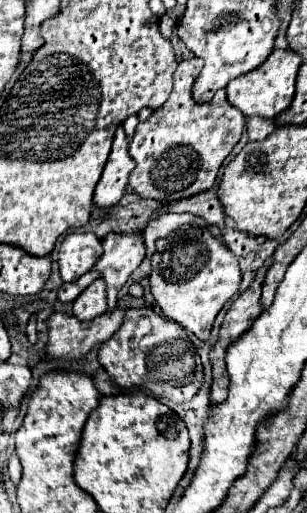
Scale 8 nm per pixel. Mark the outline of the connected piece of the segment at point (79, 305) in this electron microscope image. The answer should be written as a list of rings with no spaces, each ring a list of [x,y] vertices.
[[[97,278],[89,288],[85,288],[77,300],[73,302],[73,314],[79,320],[91,320],[107,310],[107,298],[105,298],[105,284]]]

